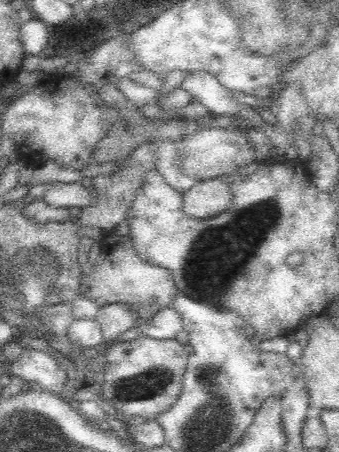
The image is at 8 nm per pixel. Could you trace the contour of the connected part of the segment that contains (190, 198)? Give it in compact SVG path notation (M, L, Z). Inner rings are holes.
M212 179L200 181L190 191L184 193L184 213L194 219L216 217L226 211L232 203L232 187L230 181Z

